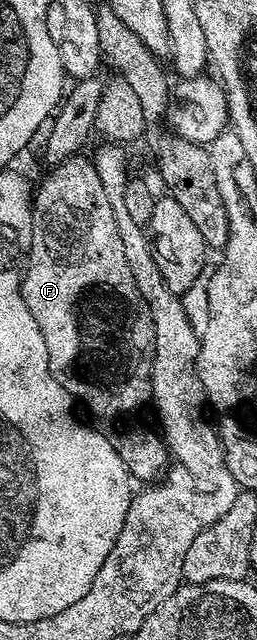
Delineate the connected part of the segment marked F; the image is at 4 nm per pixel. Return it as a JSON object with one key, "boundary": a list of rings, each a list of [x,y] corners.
{"boundary":[[[74,155],[58,162],[47,173],[47,178],[34,190],[32,204],[32,246],[25,252],[27,266],[21,269],[21,280],[19,290],[25,299],[25,307],[29,307],[29,315],[37,319],[37,327],[41,327],[41,339],[45,339],[45,351],[49,355],[49,371],[61,387],[65,387],[72,398],[79,397],[87,405],[92,415],[99,420],[94,421],[94,428],[98,429],[109,443],[121,455],[125,467],[131,472],[132,478],[136,482],[151,483],[164,476],[169,465],[169,454],[167,445],[162,436],[154,428],[146,429],[143,425],[127,425],[121,419],[133,414],[143,404],[148,404],[151,398],[151,364],[153,363],[153,315],[149,315],[149,307],[145,299],[141,299],[141,291],[137,291],[137,283],[133,279],[133,271],[129,271],[129,262],[125,259],[125,247],[121,243],[121,234],[117,231],[117,219],[113,219],[113,206],[109,203],[109,198],[105,195],[105,187],[101,187],[101,179],[95,170],[94,160],[83,158],[83,155]]]}

